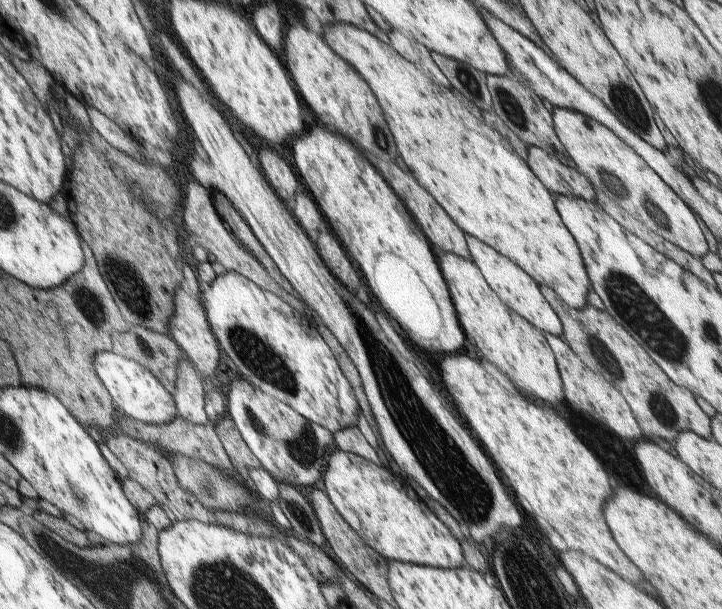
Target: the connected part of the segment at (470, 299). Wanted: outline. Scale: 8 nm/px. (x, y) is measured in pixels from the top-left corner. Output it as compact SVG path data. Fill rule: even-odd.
M437 252L437 264L451 292L457 320L465 336L477 346L477 354L485 356L493 366L497 366L523 396L551 406L561 402L563 382L545 334L525 318L521 318L517 312L513 312L507 304L503 304L503 300L489 288L483 272L479 272L475 262L459 258L457 254Z

